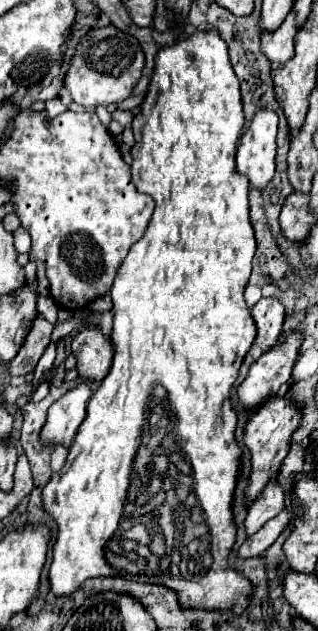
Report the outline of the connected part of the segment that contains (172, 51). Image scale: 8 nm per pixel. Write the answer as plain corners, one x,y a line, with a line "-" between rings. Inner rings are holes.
218,30
194,32
188,40
178,38
174,46
160,48
142,112
132,122
136,144
130,150
134,158
132,182
142,194
154,198
156,208
144,238
130,248
112,286
114,360
108,376
92,394
86,420
70,446
70,450
78,450
78,454
70,456
70,464
56,472
42,492
44,508
58,522
58,538
50,566
50,586
56,596
74,592
88,578
114,576
114,568
108,560
116,560
116,576
166,586
178,594
182,608
232,610
234,614
242,614
250,604
250,580
238,574
228,562
228,554
236,542
232,502
242,464
242,450
234,438
238,414
232,410
230,388
256,338
256,324
244,302
244,288
256,252
254,230
248,216
250,182
236,172
234,160
242,126
240,86
226,54
226,42
220,38
-
140,434
142,438
146,438
146,434
166,438
166,448
174,448
174,458
182,458
178,448
184,450
192,466
192,494
190,478
182,480
180,498
172,510
174,548
170,554
158,558
150,548
150,540
126,540
126,534
116,534
116,556
108,556
106,544
120,526
124,494
130,484

